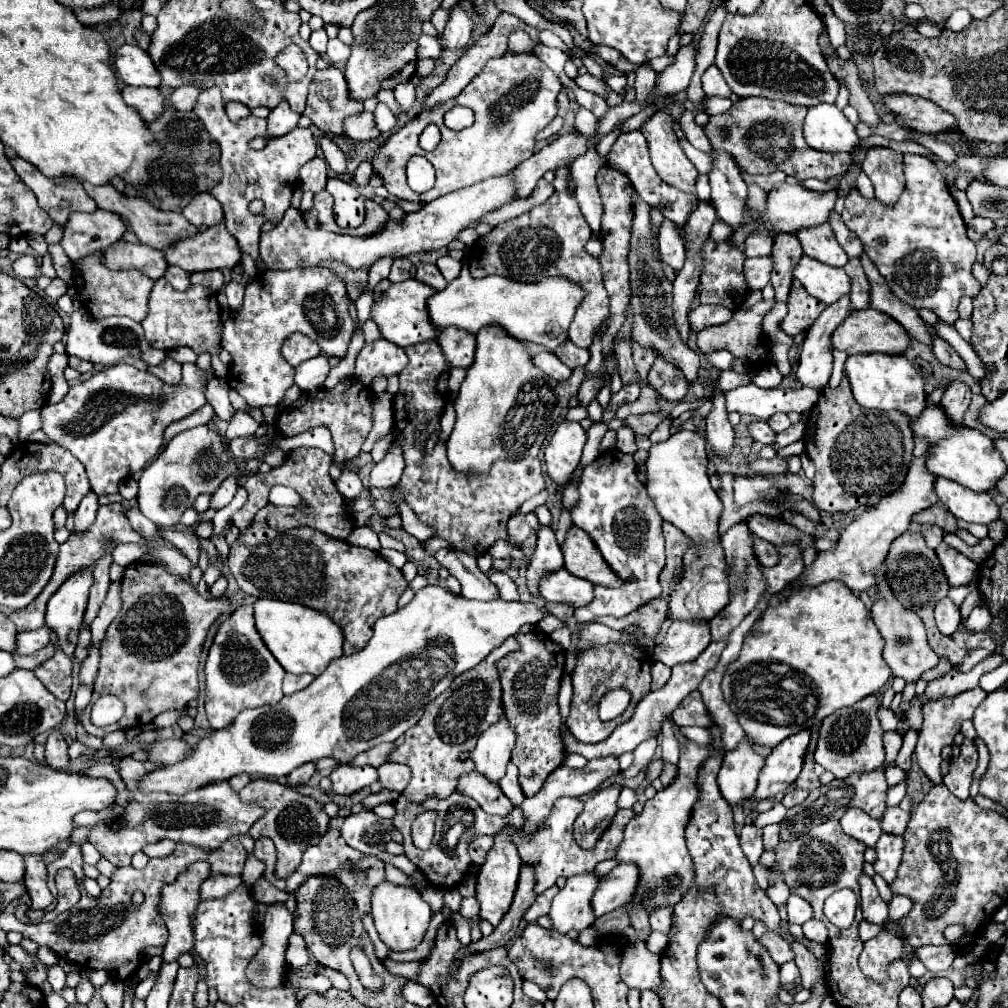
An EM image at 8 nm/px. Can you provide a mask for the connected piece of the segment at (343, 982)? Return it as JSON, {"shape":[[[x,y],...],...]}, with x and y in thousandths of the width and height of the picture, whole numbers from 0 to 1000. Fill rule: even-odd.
{"shape":[[[316,958],[316,966],[320,966],[320,968],[324,968],[328,974],[330,974],[330,978],[332,980],[336,980],[336,982],[346,982],[346,972],[342,970],[342,968],[338,968],[336,964],[332,964],[332,962],[328,962],[328,960],[322,960],[322,958]]]}

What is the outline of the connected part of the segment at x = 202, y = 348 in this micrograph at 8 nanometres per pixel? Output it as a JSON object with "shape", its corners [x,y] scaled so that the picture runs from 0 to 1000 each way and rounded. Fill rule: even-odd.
{"shape":[[[164,276],[156,278],[148,292],[148,313],[140,319],[146,339],[158,347],[174,347],[178,343],[188,343],[193,351],[209,351],[209,365],[215,375],[225,373],[225,363],[217,357],[217,315],[219,306],[215,302],[215,292],[203,284],[189,284],[186,290],[178,290],[166,282]]]}

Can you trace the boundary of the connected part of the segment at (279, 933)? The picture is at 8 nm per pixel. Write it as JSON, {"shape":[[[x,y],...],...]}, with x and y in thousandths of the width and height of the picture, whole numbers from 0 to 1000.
{"shape":[[[281,895],[265,899],[263,913],[259,919],[261,940],[245,958],[245,970],[257,980],[271,980],[279,976],[283,954],[285,933],[291,925],[291,907]]]}

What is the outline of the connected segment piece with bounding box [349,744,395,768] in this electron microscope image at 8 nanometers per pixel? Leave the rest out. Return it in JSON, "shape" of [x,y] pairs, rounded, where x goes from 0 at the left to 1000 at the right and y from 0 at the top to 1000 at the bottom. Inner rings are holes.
{"shape":[[[376,738],[364,746],[358,746],[356,750],[352,750],[352,754],[348,754],[348,760],[370,760],[376,762],[380,756],[384,756],[384,748],[392,744],[390,738]]]}

